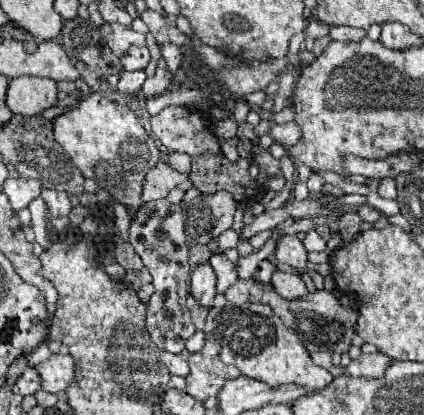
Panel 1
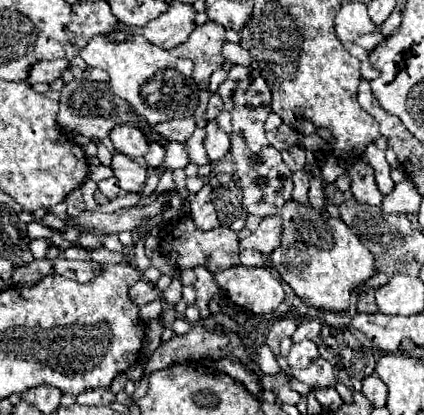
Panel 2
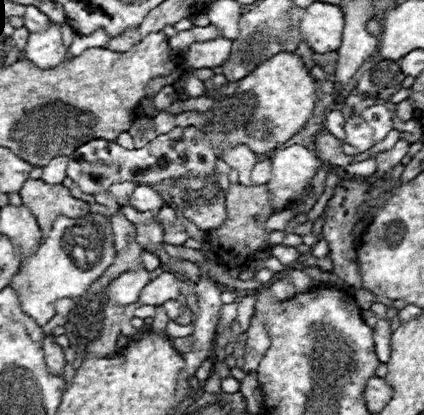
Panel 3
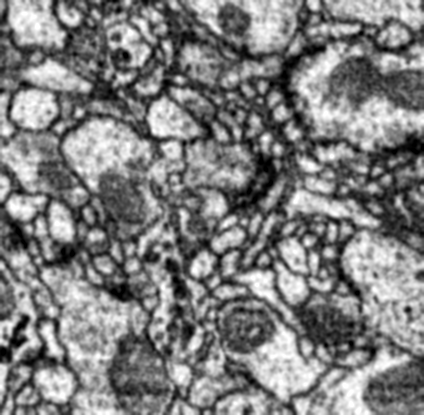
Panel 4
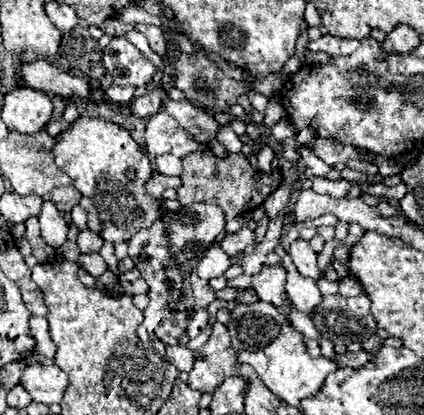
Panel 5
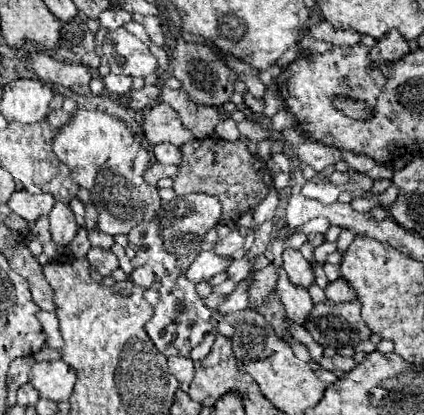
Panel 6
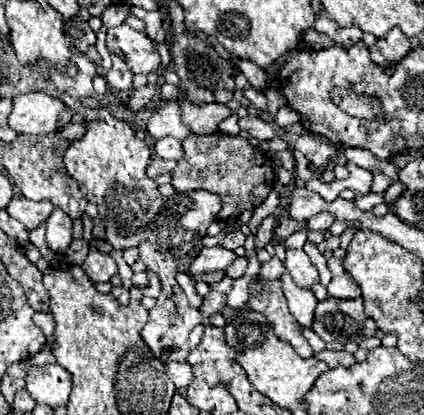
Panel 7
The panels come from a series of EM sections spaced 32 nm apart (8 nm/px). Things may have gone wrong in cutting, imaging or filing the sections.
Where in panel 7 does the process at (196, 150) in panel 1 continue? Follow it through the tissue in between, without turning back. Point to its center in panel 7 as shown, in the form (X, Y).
(167, 122)

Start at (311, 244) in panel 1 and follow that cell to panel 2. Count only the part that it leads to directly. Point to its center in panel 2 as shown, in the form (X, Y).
(109, 186)

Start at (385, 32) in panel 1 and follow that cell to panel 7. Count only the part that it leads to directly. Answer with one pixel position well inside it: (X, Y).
(386, 52)

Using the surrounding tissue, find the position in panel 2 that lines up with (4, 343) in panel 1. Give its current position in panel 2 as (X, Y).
(406, 48)

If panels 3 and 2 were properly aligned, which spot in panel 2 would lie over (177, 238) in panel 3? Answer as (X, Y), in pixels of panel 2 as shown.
(179, 182)

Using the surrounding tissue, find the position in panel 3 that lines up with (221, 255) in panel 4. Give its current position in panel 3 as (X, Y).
(156, 220)

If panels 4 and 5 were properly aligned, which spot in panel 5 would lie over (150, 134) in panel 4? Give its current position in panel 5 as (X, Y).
(149, 150)

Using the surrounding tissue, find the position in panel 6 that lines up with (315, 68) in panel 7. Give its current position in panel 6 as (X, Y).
(313, 73)

